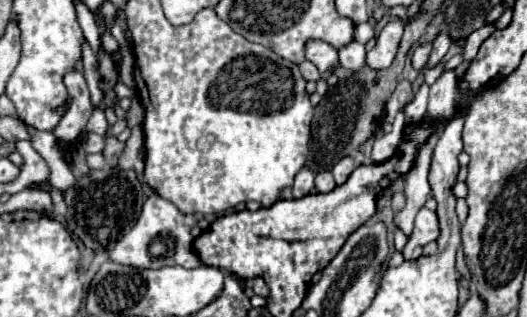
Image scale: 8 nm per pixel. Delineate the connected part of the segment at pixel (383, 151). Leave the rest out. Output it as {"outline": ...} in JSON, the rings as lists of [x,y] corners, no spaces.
{"outline":[[[400,110],[394,118],[394,124],[392,124],[392,132],[384,134],[382,138],[374,140],[374,148],[372,148],[372,162],[384,162],[388,160],[394,150],[396,150],[396,144],[400,142],[400,136],[402,136],[402,128],[404,128],[404,110]]]}

